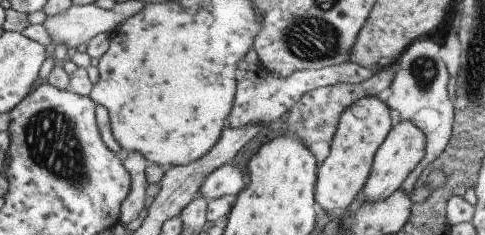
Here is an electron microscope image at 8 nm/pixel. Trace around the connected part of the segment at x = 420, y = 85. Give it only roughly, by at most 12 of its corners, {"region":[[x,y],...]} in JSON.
{"region":[[435,42],[409,44],[397,58],[385,102],[425,134],[425,156],[445,152],[455,108]]}

